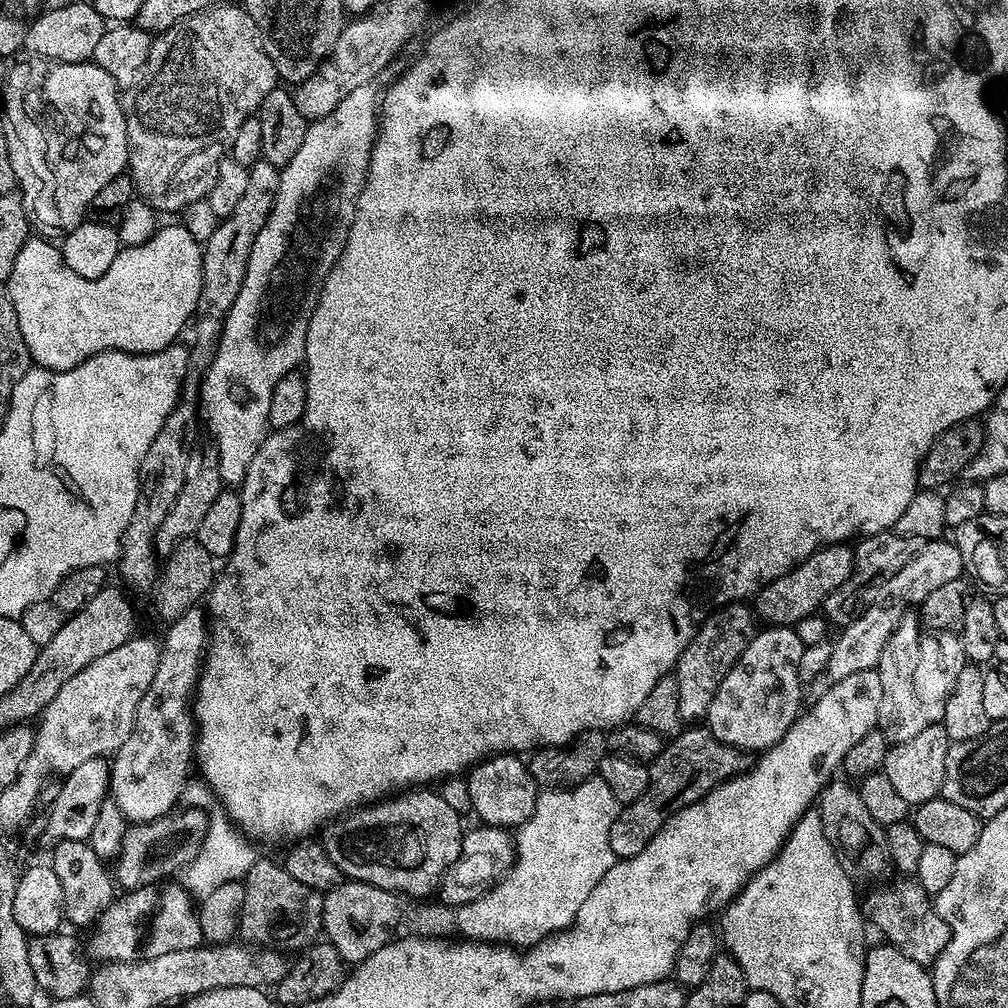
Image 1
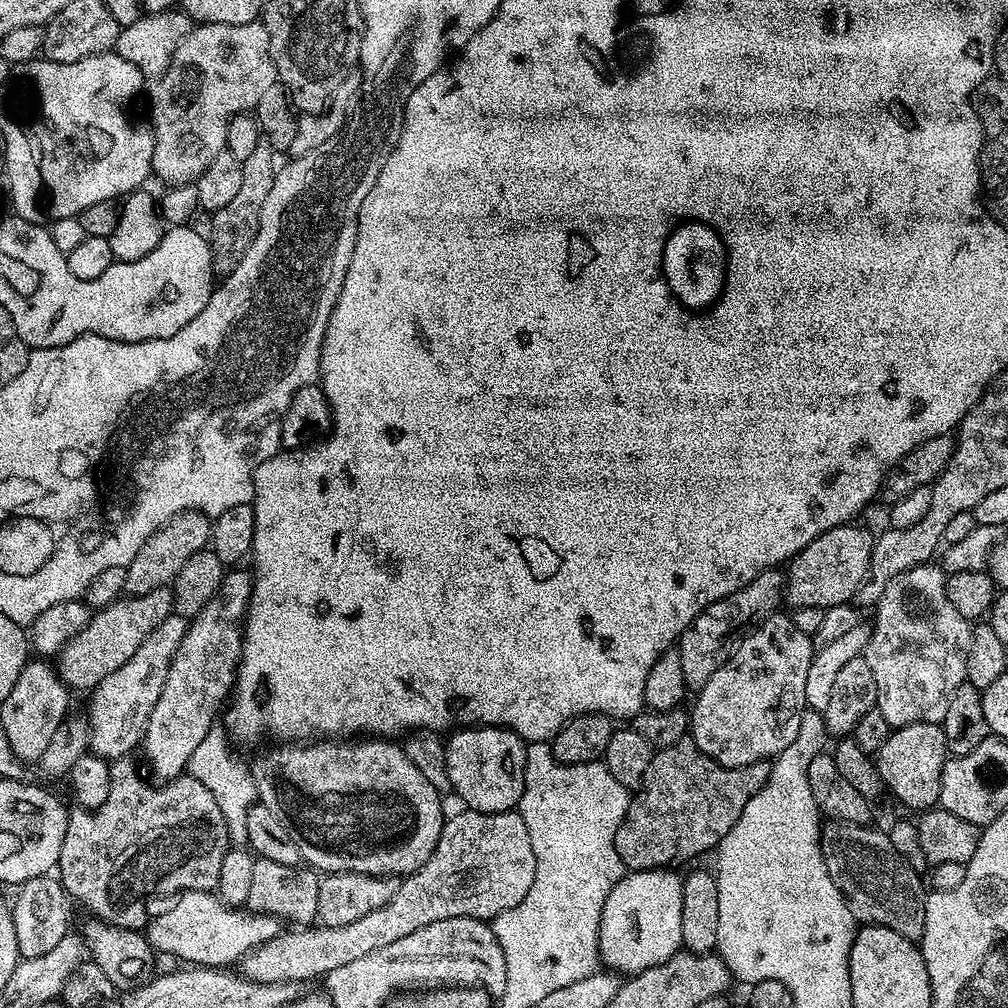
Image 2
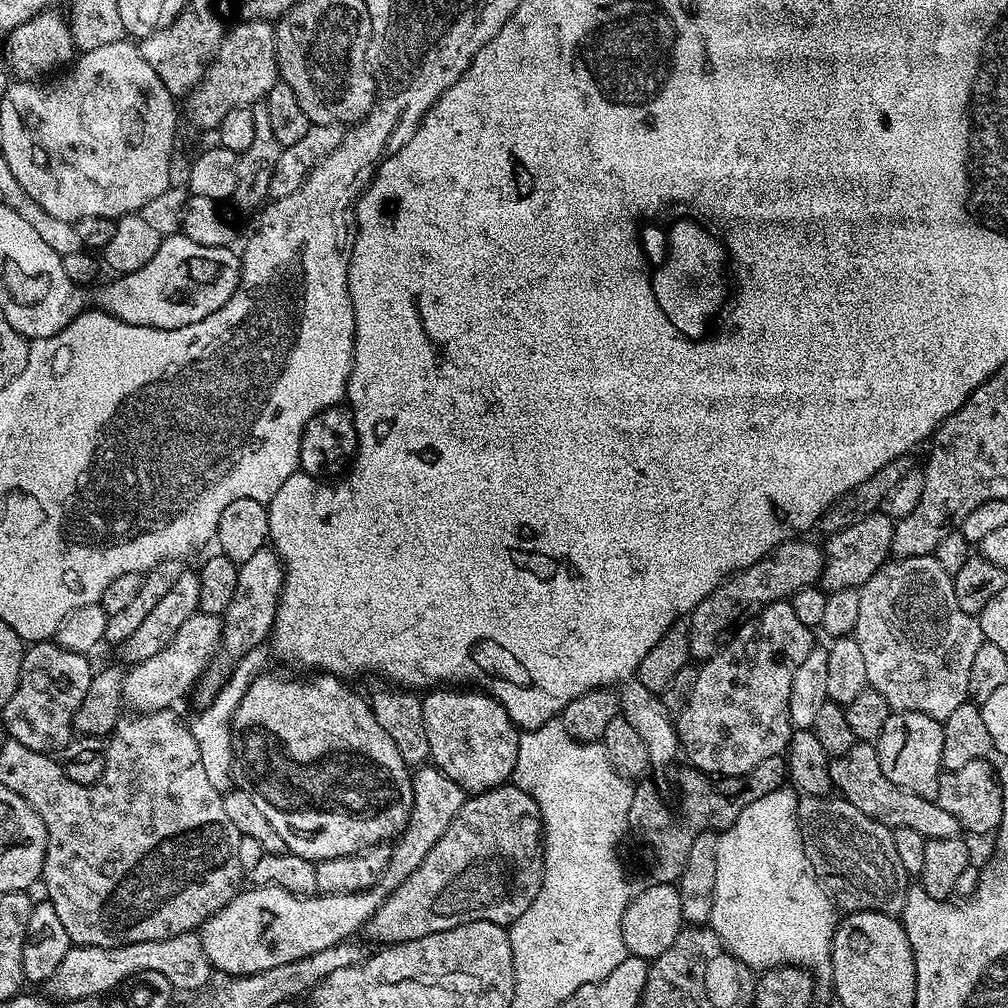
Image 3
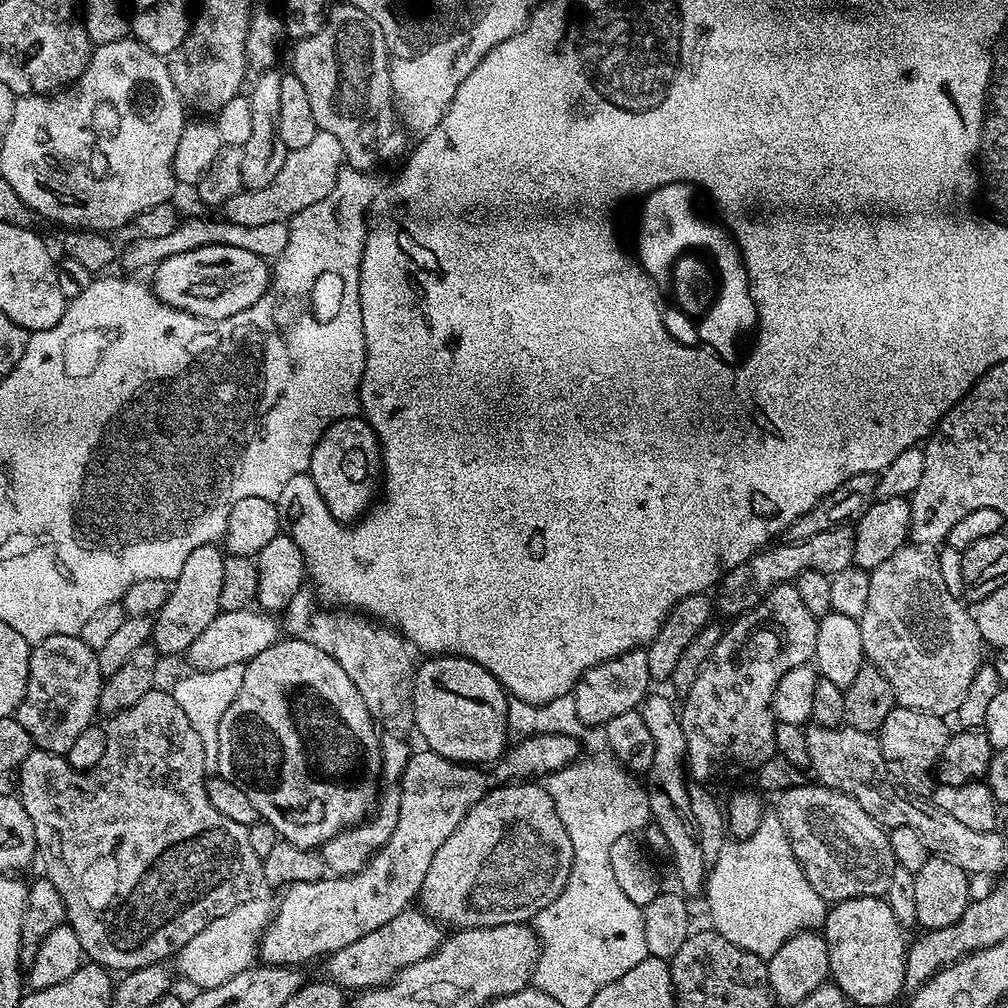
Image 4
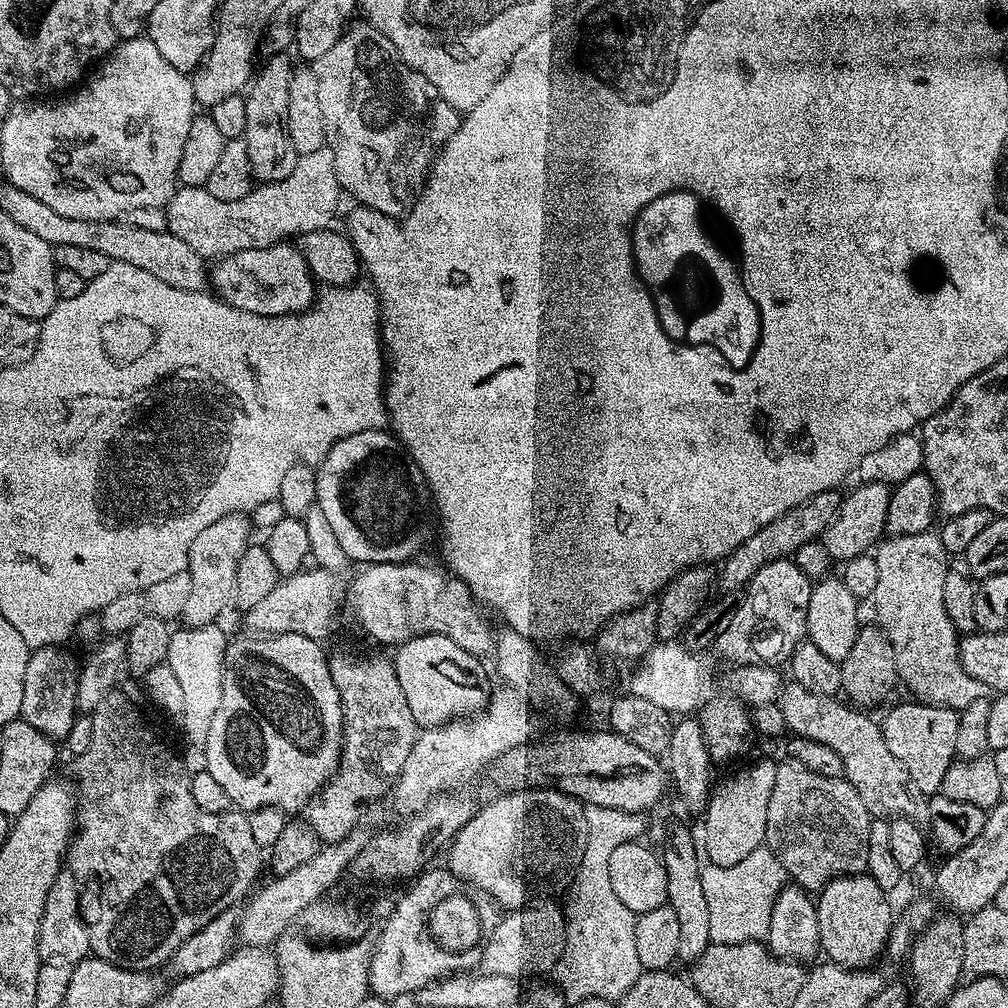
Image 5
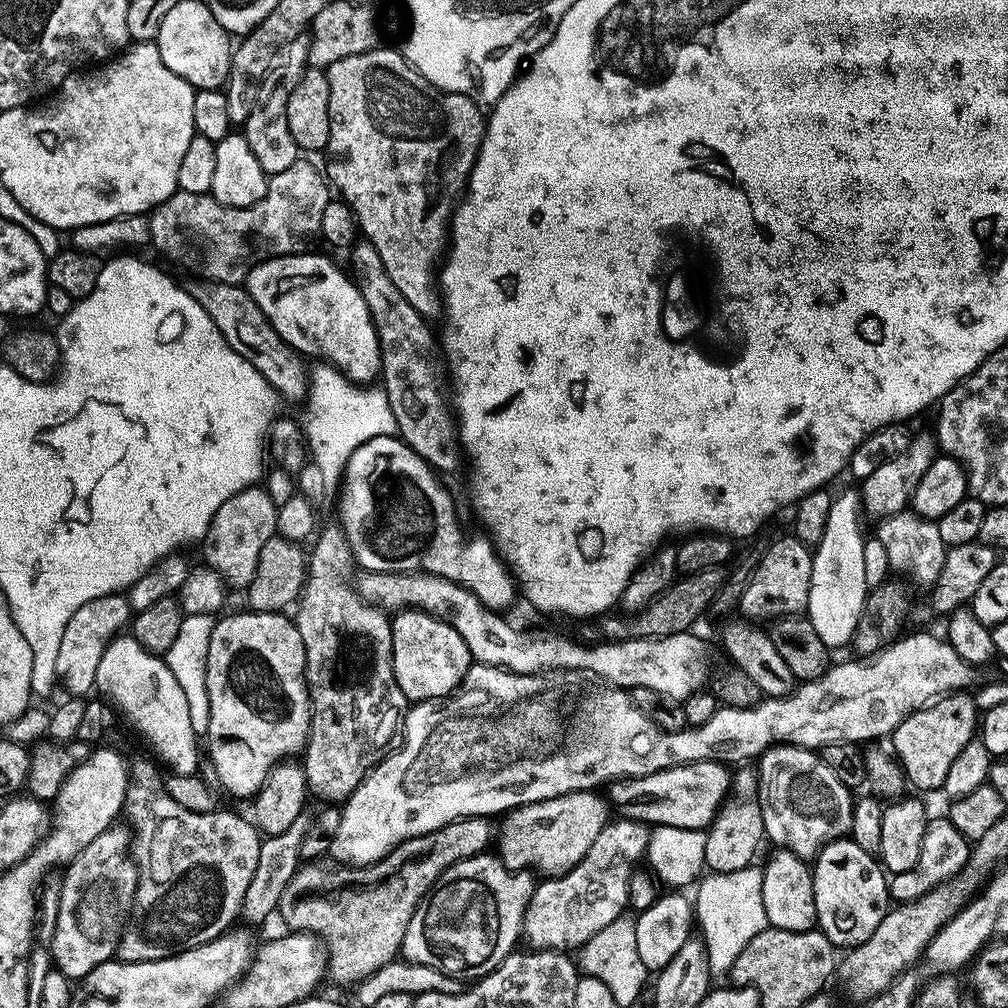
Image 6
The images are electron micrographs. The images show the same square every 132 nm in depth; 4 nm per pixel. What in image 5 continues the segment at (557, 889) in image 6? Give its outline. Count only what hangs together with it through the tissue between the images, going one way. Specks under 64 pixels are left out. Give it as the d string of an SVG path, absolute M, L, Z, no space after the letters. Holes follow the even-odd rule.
M539 904L509 911L505 915L508 917L489 936L487 933L482 948L482 968L485 973L520 978L544 972L547 968L548 971L555 969L564 954L566 916L552 904Z

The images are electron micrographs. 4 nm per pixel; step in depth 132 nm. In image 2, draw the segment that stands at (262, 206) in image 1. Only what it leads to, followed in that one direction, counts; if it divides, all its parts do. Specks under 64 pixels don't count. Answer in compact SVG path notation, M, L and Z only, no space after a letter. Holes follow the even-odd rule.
M262 142L251 152L250 158L242 162L242 186L238 194L222 210L211 213L212 233L207 233L208 245L212 247L212 270L217 277L223 278L242 262L242 254L254 242L254 234L260 228L262 202L270 194L270 186L274 186L274 178L278 171L278 164L272 161L274 150L266 142Z

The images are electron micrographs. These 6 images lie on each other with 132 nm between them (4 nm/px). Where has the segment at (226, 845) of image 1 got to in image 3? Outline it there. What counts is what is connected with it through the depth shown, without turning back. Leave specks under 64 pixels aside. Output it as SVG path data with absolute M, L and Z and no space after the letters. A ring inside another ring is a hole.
M260 645L254 650L248 650L238 660L228 679L216 692L215 696L207 703L209 704L200 715L189 723L191 733L198 745L198 752L202 757L202 766L205 767L206 778L213 784L214 788L224 793L231 789L232 764L233 764L233 742L232 742L232 718L242 702L243 695L254 682L254 678L264 674L267 669L268 658L272 652L267 645Z

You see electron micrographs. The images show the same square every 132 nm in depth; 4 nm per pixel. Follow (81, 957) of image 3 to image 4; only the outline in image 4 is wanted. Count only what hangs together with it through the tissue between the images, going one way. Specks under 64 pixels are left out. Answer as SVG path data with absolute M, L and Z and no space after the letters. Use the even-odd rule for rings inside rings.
M253 898L242 902L242 906L234 906L234 910L230 910L222 918L214 918L214 922L198 930L198 934L194 934L194 938L190 938L176 952L175 971L180 971L193 984L193 989L222 986L222 982L234 978L234 974L242 974L242 970L253 967L258 956L260 936L268 921L272 919L274 911L273 905L270 906L260 899Z

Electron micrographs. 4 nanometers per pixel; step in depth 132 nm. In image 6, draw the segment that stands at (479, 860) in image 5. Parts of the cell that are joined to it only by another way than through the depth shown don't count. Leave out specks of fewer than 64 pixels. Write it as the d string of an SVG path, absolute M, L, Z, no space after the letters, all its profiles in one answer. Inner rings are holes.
M596 790L571 792L565 796L533 804L523 804L521 808L512 809L499 821L499 823L501 822L500 828L498 824L500 860L509 870L527 870L533 874L541 872L539 875L544 878L566 874L574 866L578 866L578 862L582 862L586 850L590 850L590 846L594 846L594 838L598 838L598 834L602 834L605 824L609 823L608 804L599 796L600 794Z

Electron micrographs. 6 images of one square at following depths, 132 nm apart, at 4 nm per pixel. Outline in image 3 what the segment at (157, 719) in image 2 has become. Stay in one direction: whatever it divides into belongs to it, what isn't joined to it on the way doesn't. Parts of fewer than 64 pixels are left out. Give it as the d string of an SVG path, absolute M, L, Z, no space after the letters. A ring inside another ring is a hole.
M265 546L255 551L238 567L238 586L234 586L234 598L224 611L220 629L220 652L205 669L198 681L198 692L212 698L228 679L229 672L248 650L263 645L271 637L276 626L276 611L284 585L284 564L275 547Z

